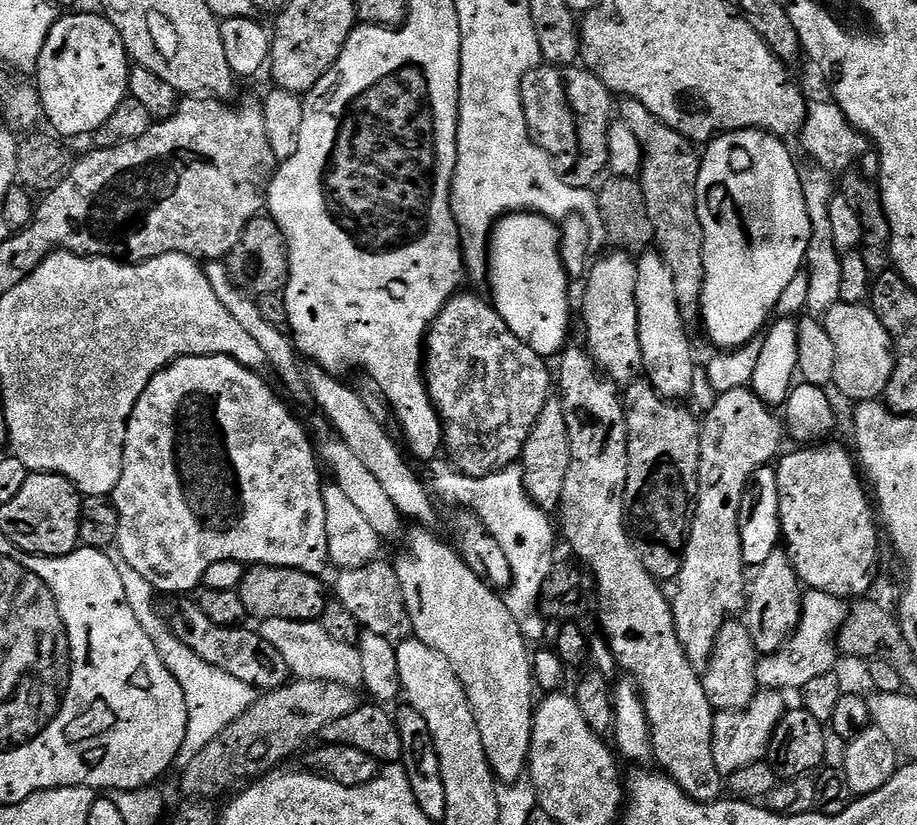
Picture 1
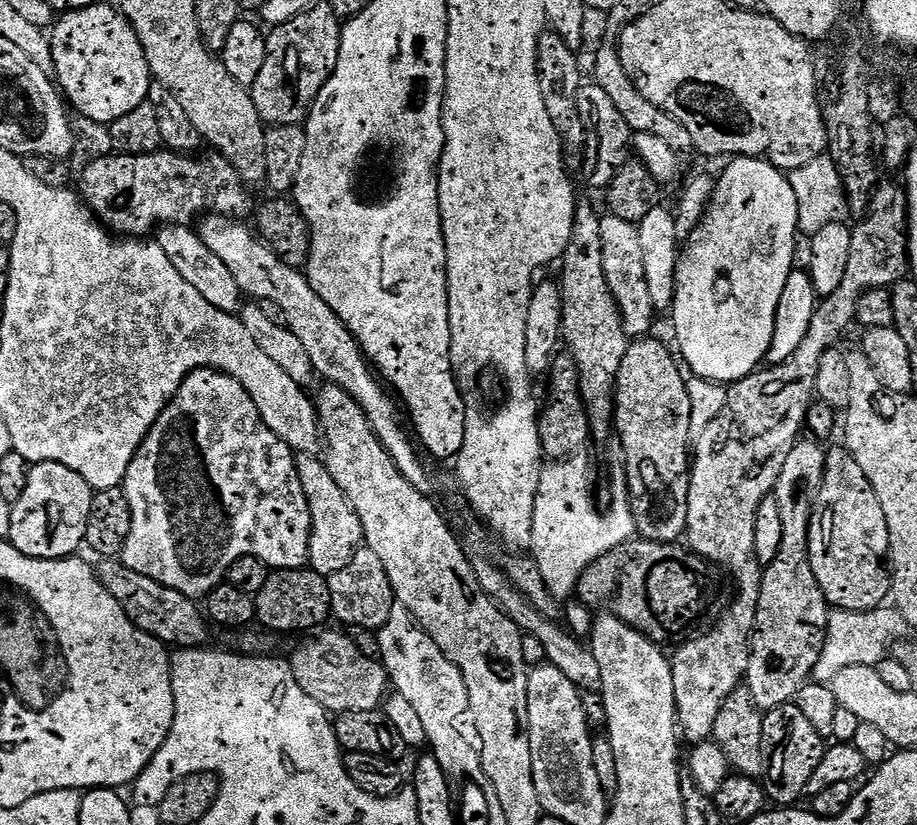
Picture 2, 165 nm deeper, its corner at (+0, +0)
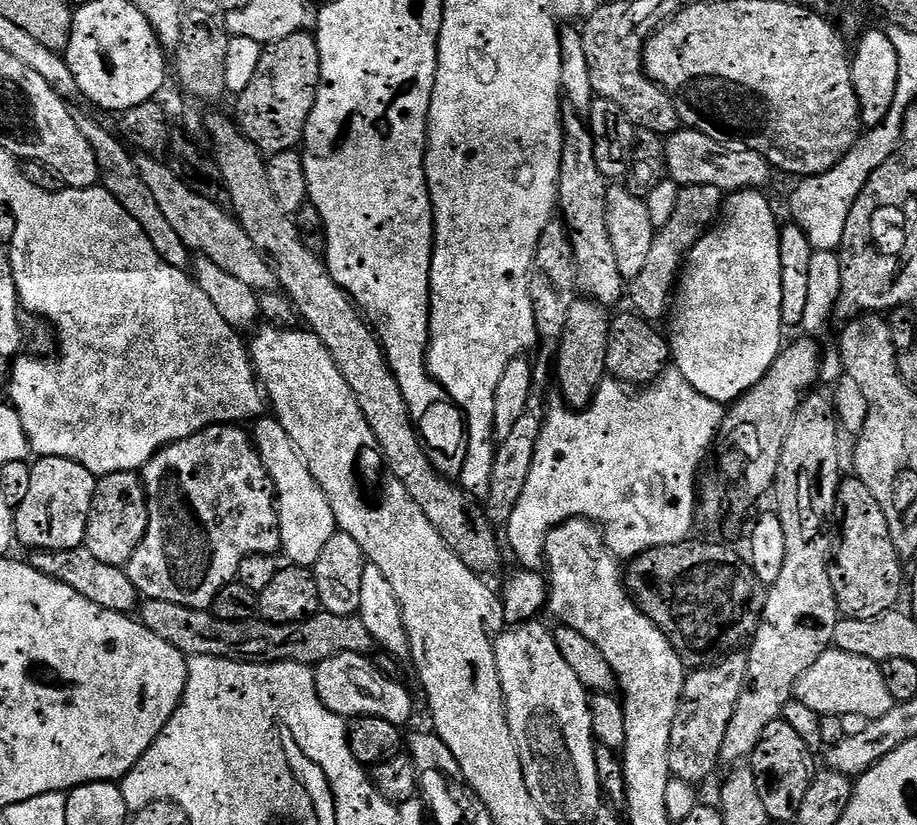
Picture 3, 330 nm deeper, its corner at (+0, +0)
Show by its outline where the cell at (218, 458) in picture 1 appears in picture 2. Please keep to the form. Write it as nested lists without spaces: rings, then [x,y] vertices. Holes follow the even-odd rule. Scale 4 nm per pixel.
[[[199,368],[197,372],[191,372],[168,401],[167,406],[160,411],[160,416],[149,430],[147,438],[141,442],[135,458],[130,462],[128,473],[124,475],[122,491],[124,497],[128,499],[132,515],[130,534],[122,549],[125,564],[123,567],[137,577],[145,576],[146,579],[153,580],[154,583],[161,584],[164,588],[169,588],[170,591],[176,592],[172,594],[177,597],[207,597],[208,593],[215,590],[225,579],[229,564],[243,556],[256,556],[272,570],[303,568],[309,563],[312,514],[308,510],[308,499],[304,497],[304,488],[300,484],[298,464],[294,459],[293,449],[267,428],[264,419],[258,414],[256,402],[249,398],[243,386],[234,377],[227,376],[225,372],[217,372],[215,368]]]

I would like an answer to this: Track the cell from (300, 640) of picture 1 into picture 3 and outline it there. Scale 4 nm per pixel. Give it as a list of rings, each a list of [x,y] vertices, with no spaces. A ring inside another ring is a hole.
[[[343,652],[315,665],[318,698],[324,703],[326,710],[345,718],[373,716],[386,718],[386,722],[397,726],[404,726],[412,716],[411,694],[398,681],[391,680],[384,672],[379,672],[368,659],[367,655]]]

